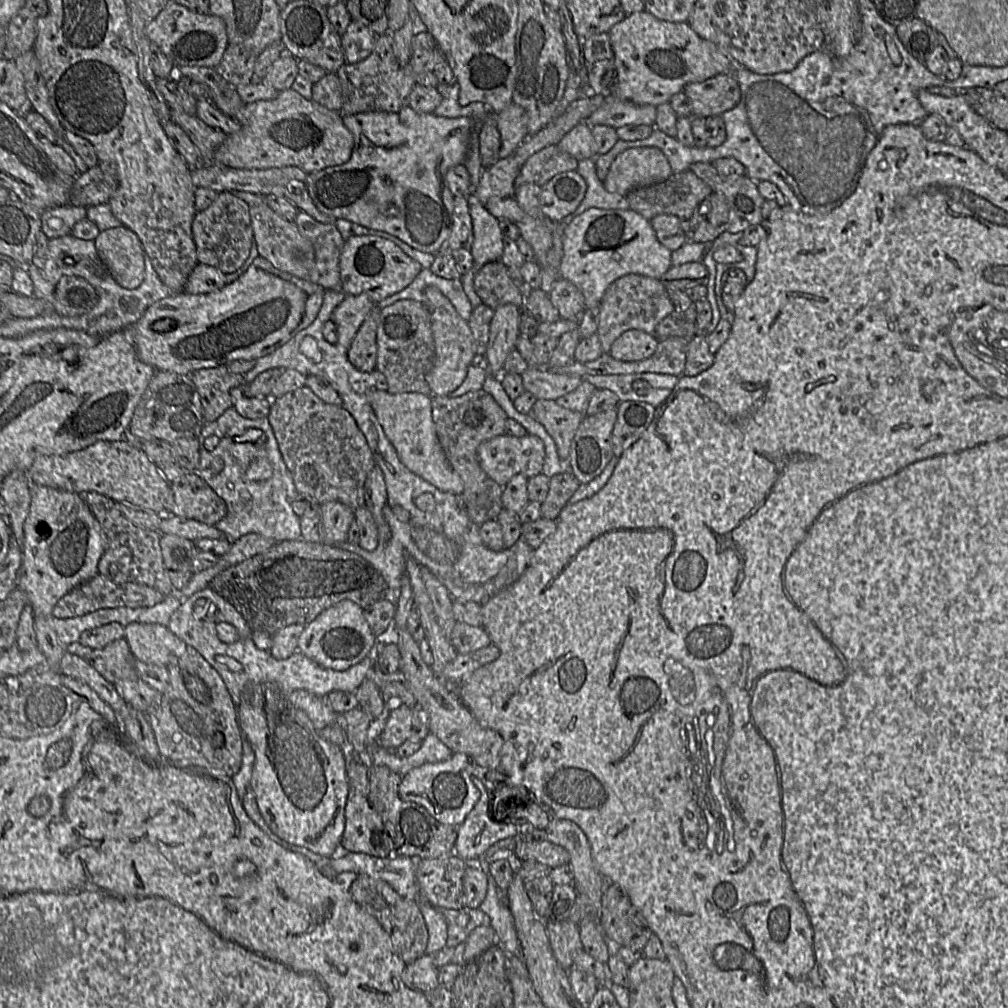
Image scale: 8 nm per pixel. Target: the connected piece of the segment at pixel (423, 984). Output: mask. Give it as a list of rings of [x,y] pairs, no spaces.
[[[426,952],[413,963],[406,965],[402,981],[411,990],[429,993],[440,985],[438,974],[435,955]]]

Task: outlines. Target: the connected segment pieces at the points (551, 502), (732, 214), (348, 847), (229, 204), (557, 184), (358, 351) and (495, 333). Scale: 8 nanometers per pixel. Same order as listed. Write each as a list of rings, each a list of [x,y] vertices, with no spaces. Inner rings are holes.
[[[569,471],[550,477],[547,496],[541,503],[541,518],[556,521],[580,485],[578,479]]]
[[[697,162],[690,166],[689,171],[708,184],[713,193],[722,195],[729,207],[729,220],[727,232],[738,233],[751,225],[765,224],[766,220],[762,215],[762,206],[766,201],[758,190],[757,181],[744,175],[723,175],[720,174],[710,163]]]
[[[347,748],[345,752],[346,760],[346,773],[349,784],[349,792],[345,805],[345,829],[340,841],[341,852],[353,852],[353,853],[364,853],[367,855],[387,858],[392,855],[398,855],[394,853],[394,844],[388,835],[388,832],[384,826],[384,823],[379,814],[371,807],[368,800],[369,793],[369,767],[363,764],[361,761],[353,761],[351,757],[352,752],[357,752],[353,748]]]
[[[231,192],[218,193],[208,208],[197,211],[191,229],[199,264],[214,267],[223,274],[230,274],[238,270],[250,255],[253,246],[250,207]]]
[[[576,171],[562,172],[540,186],[539,206],[551,221],[560,221],[582,202],[587,184]]]
[[[373,307],[346,350],[346,356],[351,364],[362,372],[372,373],[376,370],[376,338],[380,310],[380,307]]]
[[[505,304],[494,310],[490,324],[489,340],[485,349],[487,370],[499,378],[507,356],[515,350],[520,336],[519,319],[522,311],[513,304]]]

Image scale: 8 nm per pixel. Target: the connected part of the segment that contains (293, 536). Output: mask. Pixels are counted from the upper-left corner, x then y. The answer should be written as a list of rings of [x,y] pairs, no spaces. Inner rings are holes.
[[[233,407],[227,409],[218,419],[204,423],[200,434],[200,462],[198,472],[205,472],[213,457],[219,456],[224,461],[223,470],[214,476],[205,476],[208,485],[224,500],[227,514],[215,524],[227,538],[235,541],[249,533],[258,533],[278,542],[301,539],[300,520],[292,508],[292,502],[298,492],[292,474],[287,469],[279,451],[267,417],[247,419]],[[249,429],[260,429],[265,433],[262,444],[236,442],[235,437],[243,435]],[[216,436],[218,444],[213,450],[204,448],[205,438]]]

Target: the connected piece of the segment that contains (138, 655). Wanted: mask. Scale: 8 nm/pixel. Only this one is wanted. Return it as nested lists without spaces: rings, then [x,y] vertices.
[[[132,622],[123,637],[135,658],[147,664],[167,666],[187,646],[167,626],[157,623]]]

